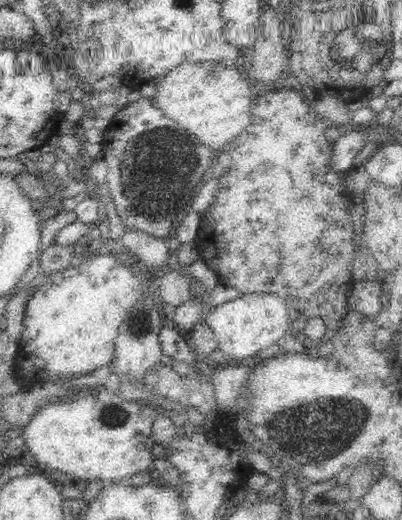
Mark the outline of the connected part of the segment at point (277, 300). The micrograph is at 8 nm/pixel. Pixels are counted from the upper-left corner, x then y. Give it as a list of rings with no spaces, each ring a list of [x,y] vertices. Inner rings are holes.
[[[246,294],[230,302],[206,308],[203,316],[204,322],[216,333],[217,347],[216,358],[218,360],[242,360],[246,356],[256,356],[256,354],[266,354],[275,351],[277,342],[286,334],[288,330],[288,310],[287,302],[274,294]]]

